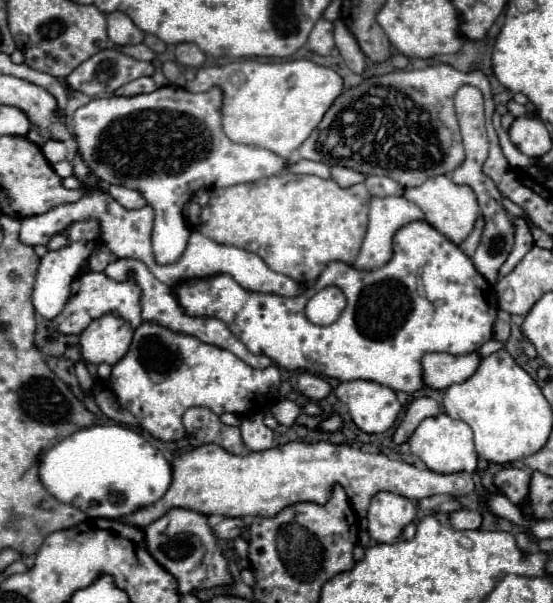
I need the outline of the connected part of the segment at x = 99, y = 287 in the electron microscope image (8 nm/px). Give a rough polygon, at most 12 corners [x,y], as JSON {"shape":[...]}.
{"shape":[[88,271],[52,327],[64,335],[118,313],[142,323],[140,289]]}

